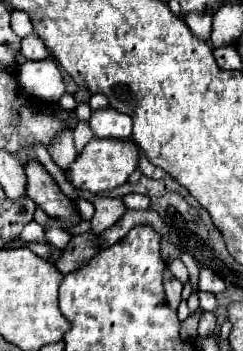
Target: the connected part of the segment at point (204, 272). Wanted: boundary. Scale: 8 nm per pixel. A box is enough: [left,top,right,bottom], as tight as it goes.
[199,268,226,294]

